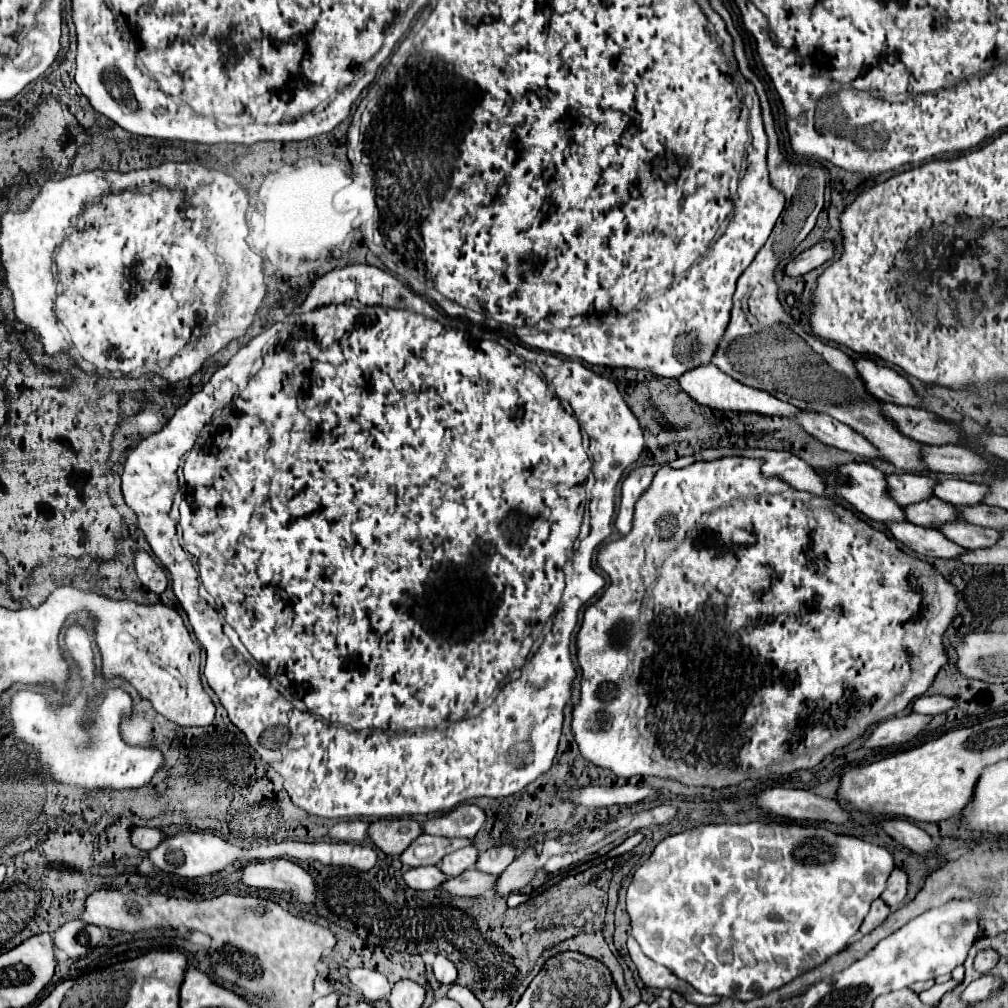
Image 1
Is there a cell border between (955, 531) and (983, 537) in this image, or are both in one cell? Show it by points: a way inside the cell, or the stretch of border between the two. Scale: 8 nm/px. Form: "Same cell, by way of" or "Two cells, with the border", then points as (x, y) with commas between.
Same cell, by way of (969, 532)

